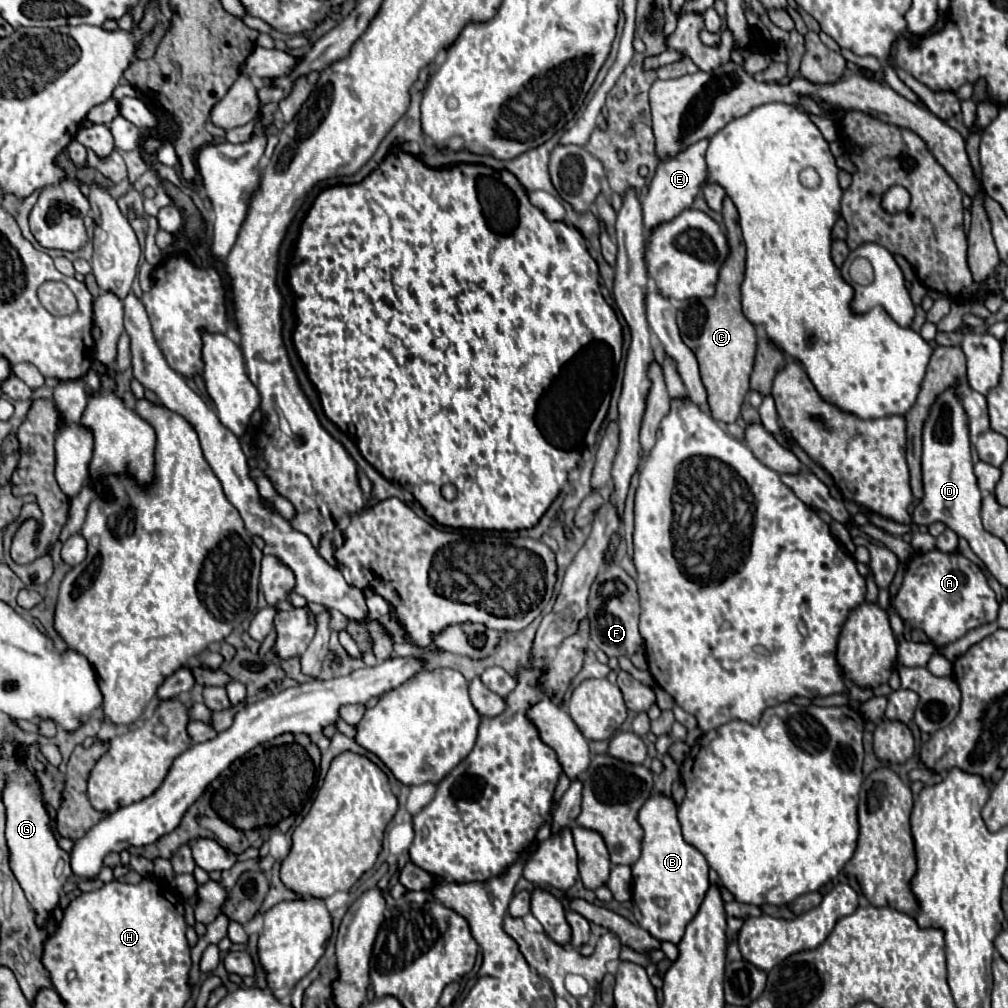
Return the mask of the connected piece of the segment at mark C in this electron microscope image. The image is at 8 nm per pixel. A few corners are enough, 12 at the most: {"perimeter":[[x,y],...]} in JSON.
{"perimeter":[[728,197],[730,255],[716,295],[684,301],[712,417],[734,423],[750,389],[756,329],[740,309],[746,249]]}

